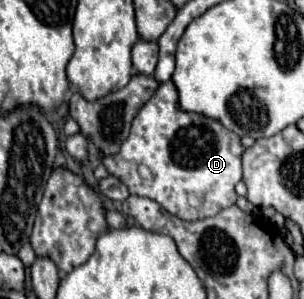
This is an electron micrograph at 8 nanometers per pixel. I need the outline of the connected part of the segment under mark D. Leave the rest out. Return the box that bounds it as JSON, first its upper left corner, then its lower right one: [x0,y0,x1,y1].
[103,80,241,220]

